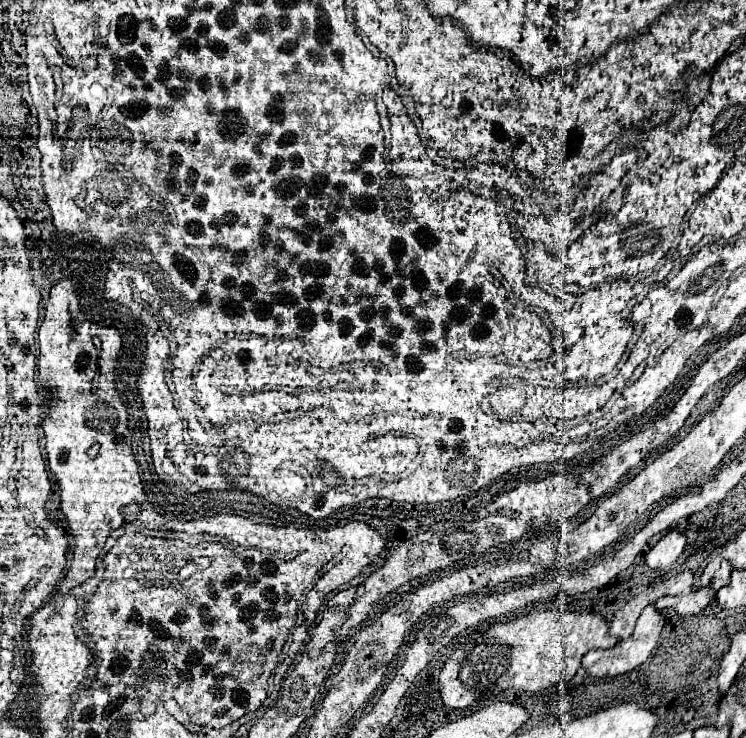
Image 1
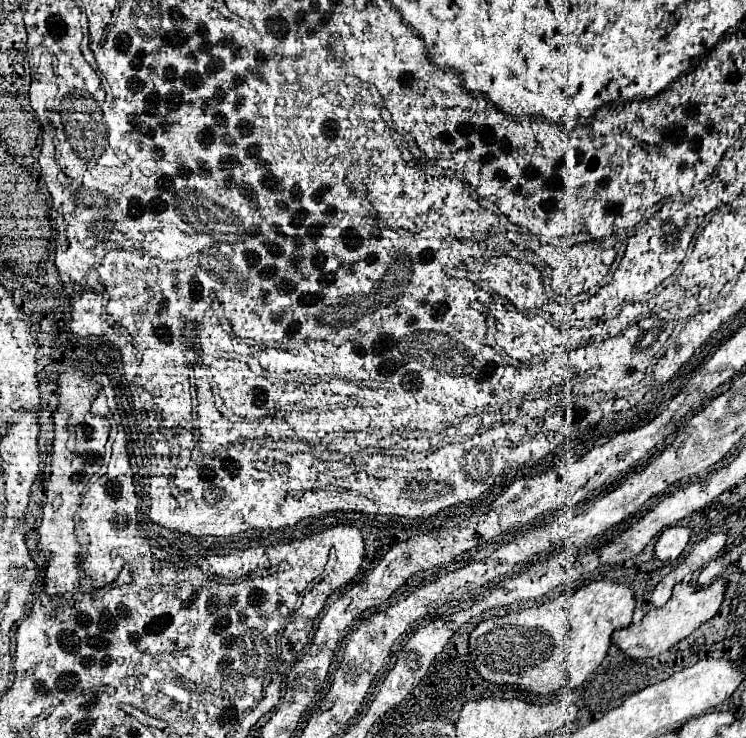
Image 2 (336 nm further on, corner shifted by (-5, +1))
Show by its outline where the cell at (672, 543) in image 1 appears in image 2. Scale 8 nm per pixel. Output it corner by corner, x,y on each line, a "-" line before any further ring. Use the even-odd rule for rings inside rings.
682,526
664,528
658,542
656,542
656,558
664,560
664,562
676,560
684,552
688,540
690,540
688,528
682,528

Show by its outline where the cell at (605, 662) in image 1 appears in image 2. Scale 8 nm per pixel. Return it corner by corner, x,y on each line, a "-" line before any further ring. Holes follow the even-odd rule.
718,578
716,582
712,582
708,586
702,586
700,590
694,588
692,584
686,584
686,582
676,584
674,592
672,592
672,598
662,608
648,610
640,624
630,624
622,630
616,630
612,634
612,642
622,652
626,652
630,658
654,658
654,656
666,652
668,648
676,646
686,636
690,636
698,626
702,626
704,622
708,622
710,618
716,616
720,604
724,600
726,584
728,582
724,578

